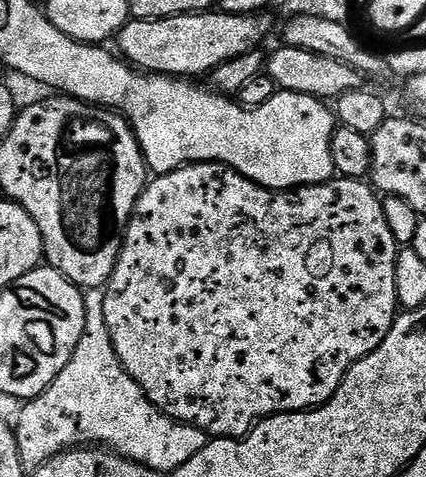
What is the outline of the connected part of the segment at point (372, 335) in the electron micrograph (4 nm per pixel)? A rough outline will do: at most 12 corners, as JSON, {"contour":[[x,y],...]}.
{"contour":[[152,177],[105,324],[208,436],[324,406],[400,309],[380,195]]}

